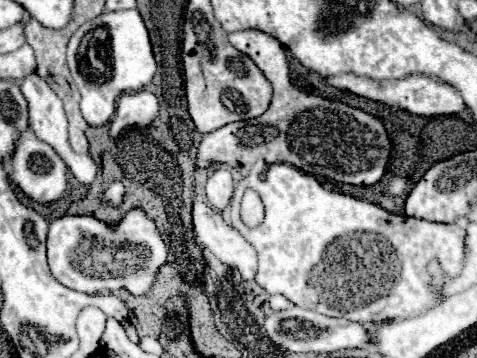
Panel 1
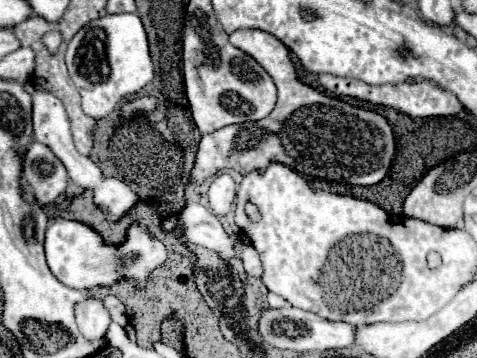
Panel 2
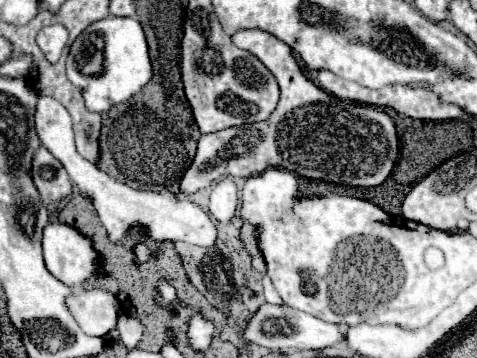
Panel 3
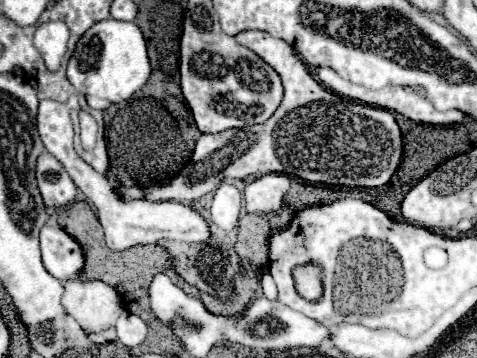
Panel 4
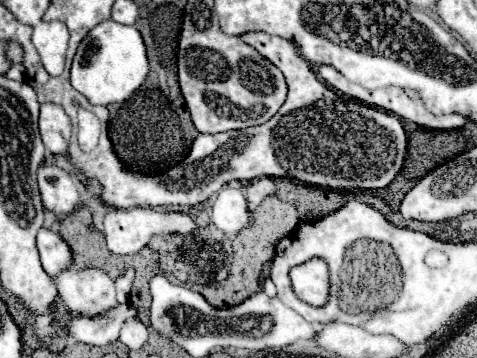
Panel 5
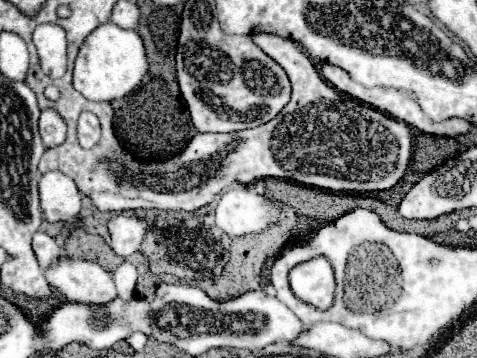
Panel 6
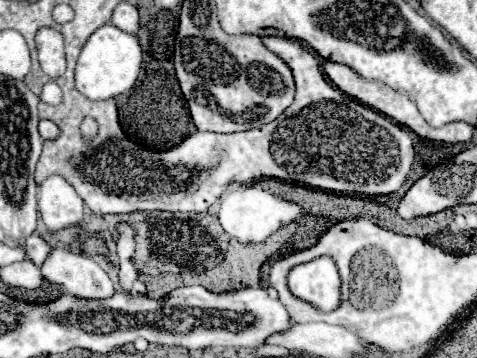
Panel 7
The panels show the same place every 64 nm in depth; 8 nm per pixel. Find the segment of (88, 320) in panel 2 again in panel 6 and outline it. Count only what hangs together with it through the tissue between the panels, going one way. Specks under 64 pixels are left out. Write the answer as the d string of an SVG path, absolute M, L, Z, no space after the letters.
M60 256L56 264L44 270L50 286L58 288L66 300L86 304L106 304L116 298L116 286L112 274L98 262L84 258Z

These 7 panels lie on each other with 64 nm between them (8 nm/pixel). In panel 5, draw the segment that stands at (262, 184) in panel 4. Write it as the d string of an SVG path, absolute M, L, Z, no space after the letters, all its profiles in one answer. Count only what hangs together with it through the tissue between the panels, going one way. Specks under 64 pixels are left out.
M258 178L248 186L248 200L250 200L250 208L258 206L266 196L274 194L276 186L272 178Z

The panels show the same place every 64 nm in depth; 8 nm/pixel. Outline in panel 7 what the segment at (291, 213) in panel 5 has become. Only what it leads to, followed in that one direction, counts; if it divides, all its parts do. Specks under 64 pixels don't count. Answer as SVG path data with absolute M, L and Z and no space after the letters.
M290 224L290 226L280 228L276 234L272 234L270 238L266 238L262 244L244 246L244 244L240 244L238 240L230 240L226 258L222 260L222 264L218 264L216 268L210 270L210 276L202 278L202 284L204 284L208 290L212 290L212 292L226 292L226 290L240 290L240 288L248 288L248 286L258 286L262 264L264 264L274 252L278 252L278 250L294 236L294 232L296 232L296 224Z

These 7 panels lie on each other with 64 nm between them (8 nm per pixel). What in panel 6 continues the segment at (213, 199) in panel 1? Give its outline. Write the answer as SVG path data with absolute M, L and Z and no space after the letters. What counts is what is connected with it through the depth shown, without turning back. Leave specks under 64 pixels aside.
M240 190L226 192L216 206L216 224L228 236L260 234L270 224L284 218L284 210L270 204L264 194L244 194Z

